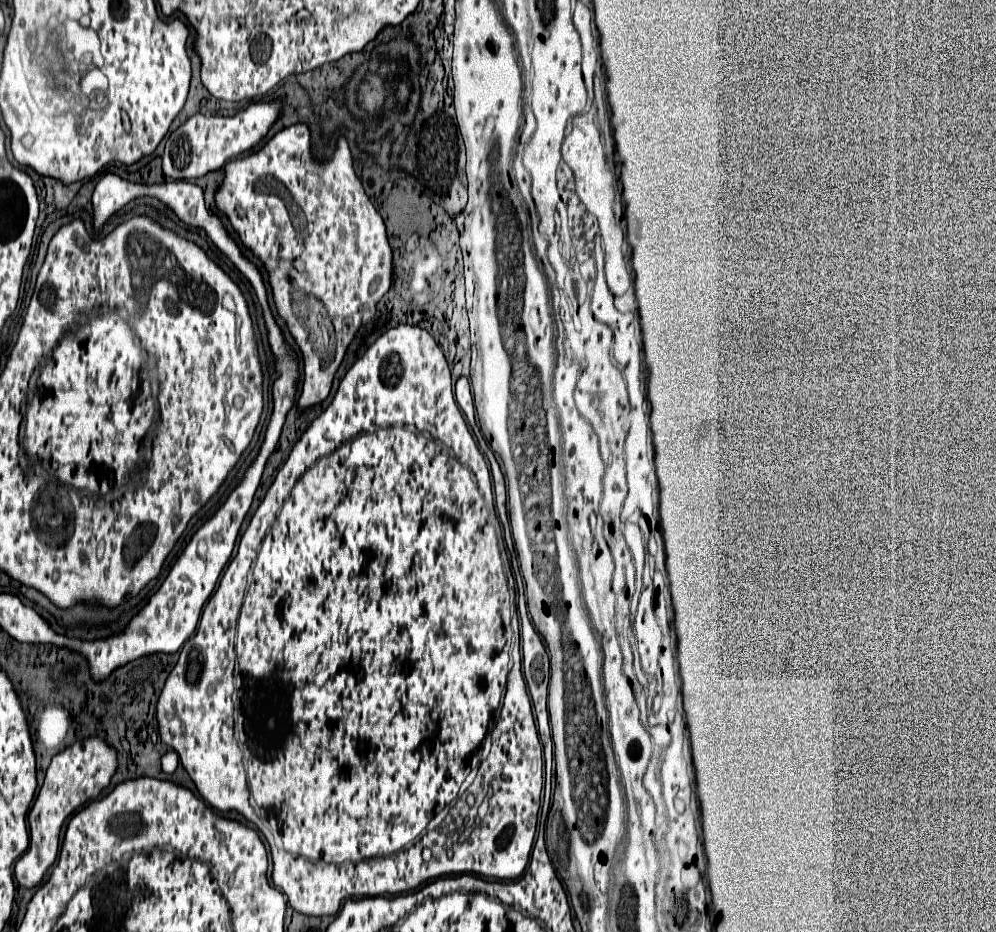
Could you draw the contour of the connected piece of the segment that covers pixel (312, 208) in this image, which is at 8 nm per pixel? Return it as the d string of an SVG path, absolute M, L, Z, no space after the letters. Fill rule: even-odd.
M293 124L283 128L261 150L225 166L225 180L215 196L215 202L217 208L231 220L231 226L239 234L241 242L263 260L275 294L277 312L285 318L289 332L303 352L303 390L297 402L297 410L323 402L331 392L331 382L345 356L345 350L363 322L361 314L365 314L367 322L375 314L377 302L393 282L393 254L387 242L385 224L355 174L347 140L341 136L337 140L335 154L319 162L311 150L311 130L307 124ZM317 300L325 306L327 316L335 328L335 356L327 366L321 364L321 358L311 344L309 326L315 322Z

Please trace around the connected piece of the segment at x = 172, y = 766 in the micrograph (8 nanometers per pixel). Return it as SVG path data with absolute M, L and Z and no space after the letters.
M171 750L167 751L161 758L161 768L167 774L173 774L179 765L178 754Z

